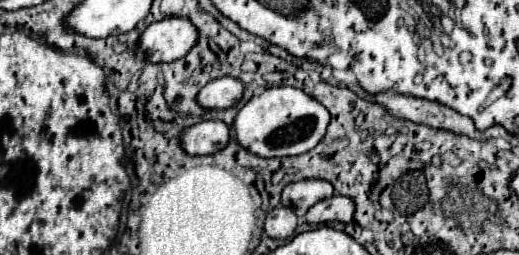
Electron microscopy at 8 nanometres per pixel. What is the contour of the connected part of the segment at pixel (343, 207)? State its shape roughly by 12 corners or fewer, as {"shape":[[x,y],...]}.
{"shape":[[331,196],[309,208],[313,226],[351,222],[353,200]]}

